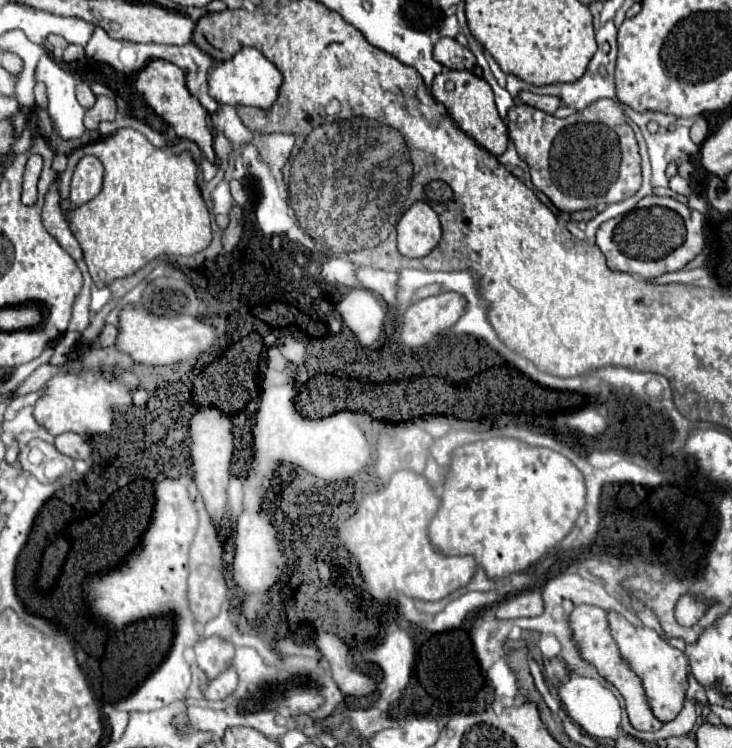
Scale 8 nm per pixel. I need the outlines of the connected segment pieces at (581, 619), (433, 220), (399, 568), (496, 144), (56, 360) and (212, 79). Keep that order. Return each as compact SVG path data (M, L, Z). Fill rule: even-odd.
M577 606L571 612L571 616L569 616L569 630L573 634L571 640L579 648L581 658L587 660L591 666L595 666L595 670L599 672L599 676L605 678L609 684L613 684L621 692L621 696L625 698L625 708L627 708L631 726L635 730L643 730L643 732L655 732L655 730L659 730L659 726L663 726L663 724L653 716L653 712L651 712L651 708L647 704L641 680L631 672L631 668L619 656L617 644L611 638L611 632L609 632L605 610L601 610L597 606Z
M427 202L413 204L397 226L399 252L407 258L427 256L441 240L441 224Z
M401 470L383 490L363 496L355 514L339 524L337 538L357 560L371 598L387 602L403 594L413 600L435 602L469 584L477 570L475 560L471 556L443 556L427 538L427 526L437 508L439 498L429 482L421 474Z
M443 70L435 80L431 88L435 100L445 104L449 110L449 116L455 120L455 124L467 132L479 146L487 148L491 154L501 156L507 148L509 136L507 126L499 118L499 112L493 102L491 86L485 82L485 78L477 78L473 72L461 72L461 70Z
M68 331L64 333L54 348L54 354L51 357L50 363L53 365L65 364L69 360L71 348L79 339L80 334L78 332Z
M257 48L239 50L231 60L219 62L213 70L209 70L207 76L209 96L215 98L219 104L229 104L229 106L245 104L245 106L269 108L277 100L281 82L283 82L281 72Z

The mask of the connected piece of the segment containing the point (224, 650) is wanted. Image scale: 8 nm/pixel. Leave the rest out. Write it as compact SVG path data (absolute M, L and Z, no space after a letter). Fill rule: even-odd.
M207 638L207 640L197 642L195 654L197 654L197 664L205 672L207 680L213 680L231 666L235 650L231 644L219 638Z

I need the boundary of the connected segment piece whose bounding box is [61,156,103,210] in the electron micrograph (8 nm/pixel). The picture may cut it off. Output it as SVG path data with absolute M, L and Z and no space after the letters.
M85 156L75 168L75 186L69 200L61 202L63 210L79 206L95 198L103 186L103 164L95 156Z

